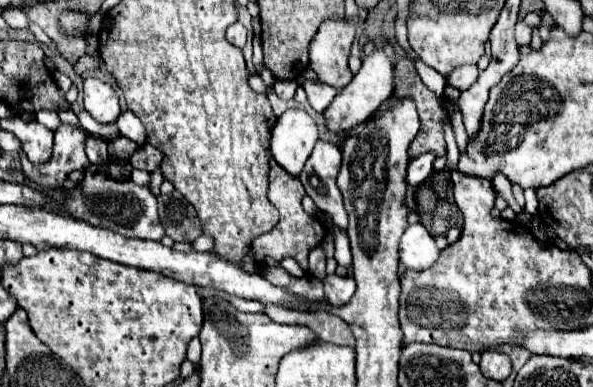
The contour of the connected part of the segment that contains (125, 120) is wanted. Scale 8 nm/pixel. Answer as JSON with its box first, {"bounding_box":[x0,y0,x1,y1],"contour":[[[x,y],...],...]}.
{"bounding_box":[117,109,147,145],"contour":[[[127,109],[127,111],[121,113],[121,117],[117,119],[117,127],[119,127],[119,131],[121,131],[123,137],[129,137],[131,141],[135,141],[139,145],[145,143],[145,139],[147,139],[143,123],[135,117],[135,113],[131,113],[131,109]]]}

